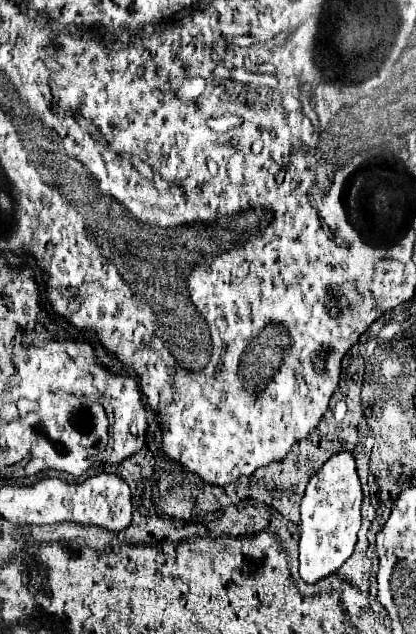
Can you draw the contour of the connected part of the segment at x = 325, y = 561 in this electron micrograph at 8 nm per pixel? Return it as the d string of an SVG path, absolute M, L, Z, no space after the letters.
M339 452L317 470L317 476L311 478L301 502L299 576L305 582L317 582L333 574L353 554L361 526L361 500L361 482L351 452Z

